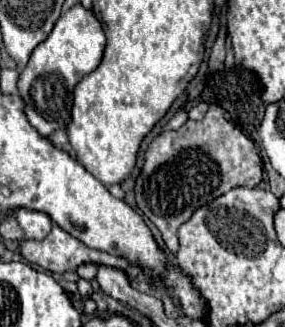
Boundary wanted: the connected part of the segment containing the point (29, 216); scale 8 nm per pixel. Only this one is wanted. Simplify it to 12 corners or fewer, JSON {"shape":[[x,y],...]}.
{"shape":[[17,210],[25,238],[43,240],[53,226],[45,212]]}

